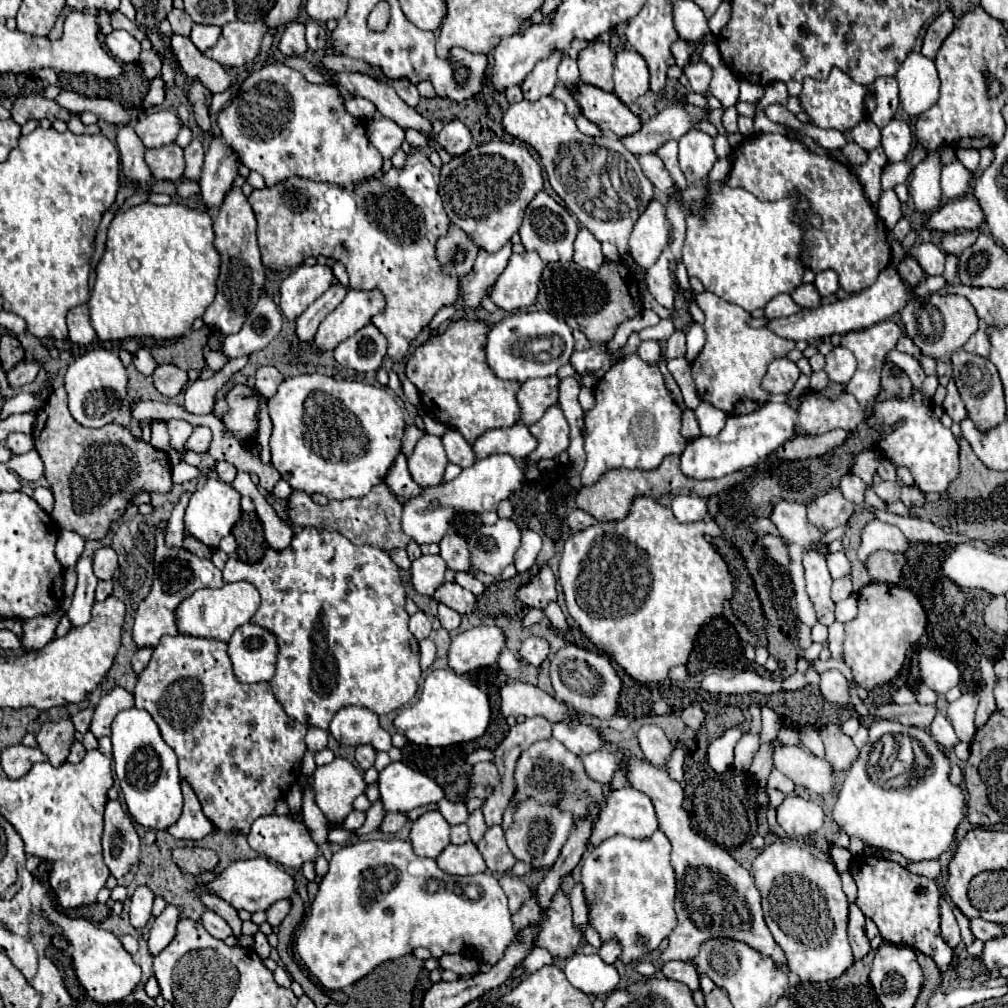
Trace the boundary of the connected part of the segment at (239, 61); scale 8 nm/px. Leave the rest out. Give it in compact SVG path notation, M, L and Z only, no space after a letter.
M234 20L222 28L222 36L216 46L206 50L204 54L223 65L225 68L238 68L246 62L252 62L260 52L260 42L270 28L264 20L242 22Z

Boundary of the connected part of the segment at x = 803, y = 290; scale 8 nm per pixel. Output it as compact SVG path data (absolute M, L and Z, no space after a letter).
M802 284L800 288L796 288L792 292L792 298L802 308L818 308L822 304L822 298L820 298L814 284Z

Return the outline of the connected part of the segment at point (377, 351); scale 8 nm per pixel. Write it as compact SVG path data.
M368 324L360 328L354 336L340 342L334 348L334 358L346 368L358 372L376 372L386 356L386 346L386 336L374 324Z

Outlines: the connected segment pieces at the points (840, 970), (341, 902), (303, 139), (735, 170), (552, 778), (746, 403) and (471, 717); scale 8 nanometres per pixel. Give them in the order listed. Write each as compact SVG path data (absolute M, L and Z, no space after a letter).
M782 840L766 846L752 864L762 894L764 920L788 958L790 974L808 982L826 982L842 976L852 964L848 944L848 900L836 868L798 842Z
M370 840L352 842L330 860L328 874L322 878L320 890L312 902L310 914L296 938L296 950L306 968L328 990L342 990L378 964L410 954L414 948L424 946L434 958L444 954L468 954L494 966L514 940L514 926L510 920L508 900L492 872L476 876L452 876L438 868L436 860L420 858L412 846L402 840Z
M284 64L264 66L252 72L240 86L236 98L232 98L232 102L220 110L218 126L222 130L222 138L228 142L228 146L232 146L240 162L258 172L266 180L266 186L298 176L304 180L330 182L354 190L356 182L372 178L382 168L380 152L366 136L366 124L346 112L344 98L340 96L338 88L310 84L298 70Z
M782 134L752 136L748 142L734 148L734 154L736 154L736 160L732 164L730 176L726 178L728 186L740 186L764 200L780 200L780 198L792 194L792 190L796 190L796 192L804 194L804 198L808 198L808 202L812 202L812 210L816 210L824 218L824 226L820 230L808 230L808 246L802 254L802 262L806 268L810 268L812 272L820 272L820 270L828 270L828 268L836 270L838 278L840 278L840 288L848 294L856 294L856 292L872 286L872 282L876 282L880 270L884 270L890 264L886 226L874 212L872 204L866 200L858 178L850 172L848 166L840 164L838 160L834 160L830 156L814 156L812 152L808 152L806 146L802 146L800 142L796 142L788 136L782 136Z
M554 738L534 742L528 750L522 752L516 764L514 782L518 788L518 802L530 796L534 796L538 802L556 802L556 798L564 798L564 806L568 806L568 810L572 810L576 818L580 818L580 814L588 810L588 802L604 798L604 784L590 780L580 758L572 754L566 746L560 746L560 742L556 742Z
M702 292L696 296L696 302L706 314L702 324L706 342L692 362L692 382L700 400L724 410L728 416L740 416L758 410L770 396L770 392L762 388L762 378L768 370L768 364L794 350L794 340L782 338L768 328L752 328L748 324L750 314L746 310L724 302L714 294Z
M432 670L424 678L418 702L402 708L394 718L394 726L414 744L450 746L482 736L488 728L488 720L490 704L488 696L480 688L476 688L466 676L458 676L452 670Z

